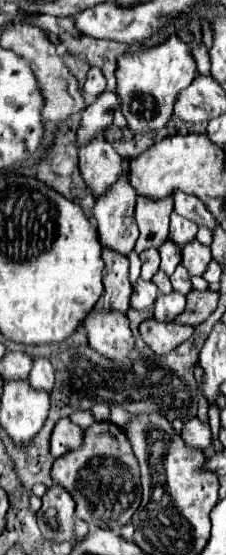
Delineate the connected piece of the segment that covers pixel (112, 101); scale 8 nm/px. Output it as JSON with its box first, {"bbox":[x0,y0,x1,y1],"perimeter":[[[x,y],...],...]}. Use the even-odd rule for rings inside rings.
{"bbox":[78,90,118,144],"perimeter":[[[106,90],[104,94],[98,94],[96,100],[82,114],[82,122],[78,128],[78,142],[84,144],[88,136],[94,136],[94,132],[102,128],[106,130],[116,110],[118,110],[118,96],[114,92]]]}

